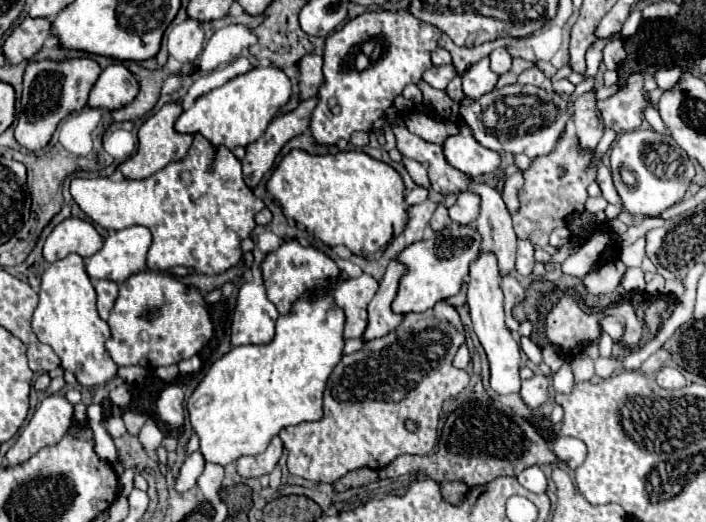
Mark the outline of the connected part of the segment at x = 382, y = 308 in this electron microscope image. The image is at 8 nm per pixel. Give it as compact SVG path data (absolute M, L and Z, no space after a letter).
M391 260L387 266L387 272L385 272L385 278L379 284L375 298L369 302L369 308L367 308L369 320L367 320L367 328L361 336L365 342L387 336L403 320L401 314L391 312L391 298L395 298L395 286L399 284L399 274L403 274L403 266L399 266L399 262L395 262L395 260Z

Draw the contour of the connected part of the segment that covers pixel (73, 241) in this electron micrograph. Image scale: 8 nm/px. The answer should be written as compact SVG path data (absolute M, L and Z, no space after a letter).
M67 218L57 224L55 230L47 236L43 246L43 258L47 262L57 262L69 254L79 254L83 260L87 260L95 252L99 252L101 246L103 240L89 222Z

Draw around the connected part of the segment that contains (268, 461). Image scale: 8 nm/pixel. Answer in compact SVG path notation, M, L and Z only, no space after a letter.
M273 436L269 448L259 454L259 456L243 456L237 460L237 472L243 476L243 478L255 478L255 476L263 476L263 474L269 474L279 458L281 458L281 452L283 452L283 444L281 444L281 438L279 436Z

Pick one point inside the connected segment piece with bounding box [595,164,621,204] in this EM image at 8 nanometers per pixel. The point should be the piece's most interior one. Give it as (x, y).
(604, 180)

